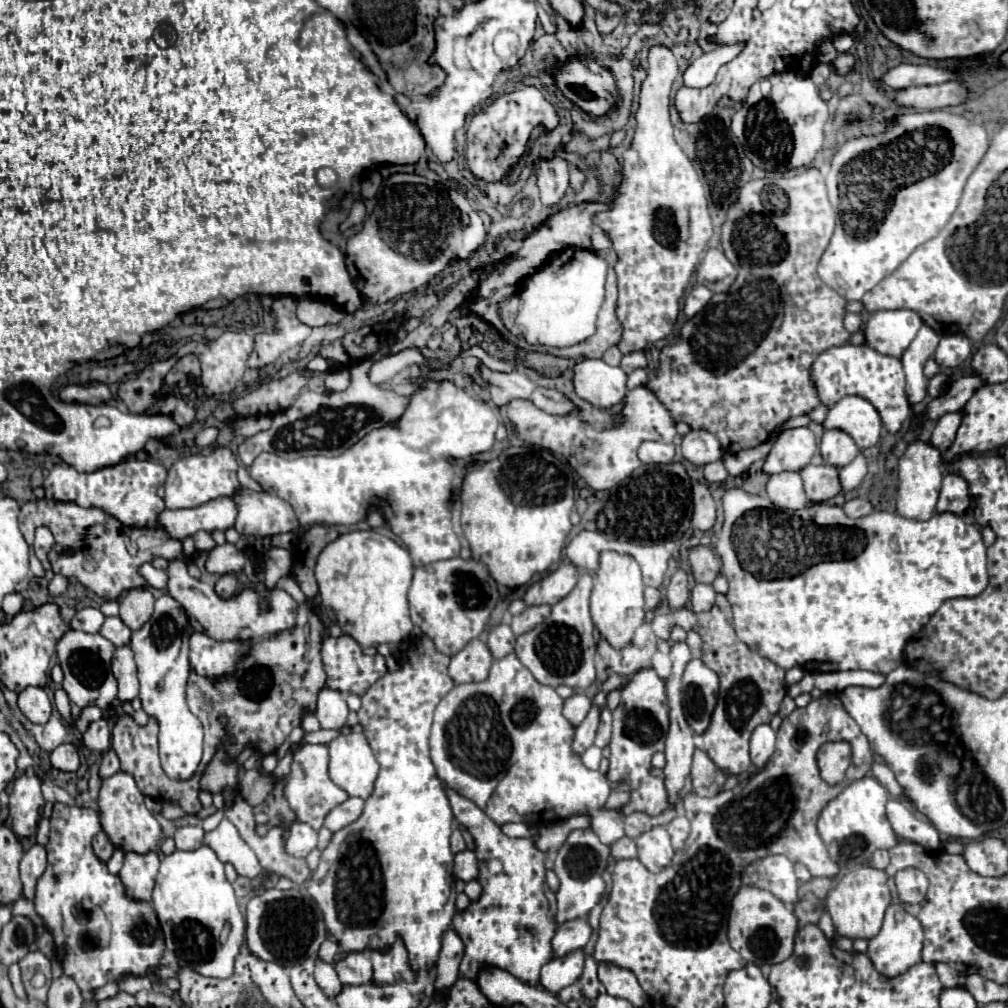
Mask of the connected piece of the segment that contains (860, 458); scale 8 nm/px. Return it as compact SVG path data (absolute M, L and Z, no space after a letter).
M860 452L848 466L840 468L840 482L842 482L842 492L850 492L862 484L862 478L866 476L868 464L864 454Z

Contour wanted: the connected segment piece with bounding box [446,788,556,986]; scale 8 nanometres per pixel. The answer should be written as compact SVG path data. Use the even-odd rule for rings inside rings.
M446 788L446 794L454 810L454 822L464 826L476 842L480 870L478 882L484 890L480 900L472 902L462 912L456 912L452 922L466 946L460 976L474 980L482 966L500 966L522 982L534 986L538 984L540 968L554 958L550 940L554 936L556 922L544 894L546 852L538 850L532 838L508 838L494 820L490 820L472 800L460 796L456 790ZM488 869L497 874L489 874Z

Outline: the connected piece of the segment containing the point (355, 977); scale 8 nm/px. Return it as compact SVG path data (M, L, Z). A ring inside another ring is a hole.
M348 952L334 964L342 984L368 984L372 982L372 964L364 952Z

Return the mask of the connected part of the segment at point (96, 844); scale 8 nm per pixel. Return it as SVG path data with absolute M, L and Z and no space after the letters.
M100 832L100 834L94 838L92 848L94 848L94 854L96 854L100 860L104 860L104 862L108 862L110 856L112 856L112 852L114 852L112 840L110 840L108 834L104 834L104 832Z

